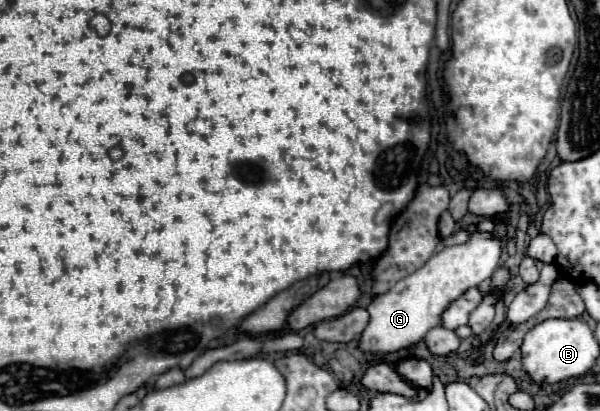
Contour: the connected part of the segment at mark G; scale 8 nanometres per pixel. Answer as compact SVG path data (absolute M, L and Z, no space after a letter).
M474 232L468 242L446 246L444 250L436 252L422 268L398 280L394 288L370 302L370 322L360 336L360 350L396 352L420 342L430 328L440 326L440 316L446 310L446 304L454 302L458 296L462 296L462 292L480 286L492 276L500 254L502 240L496 236L496 232Z

